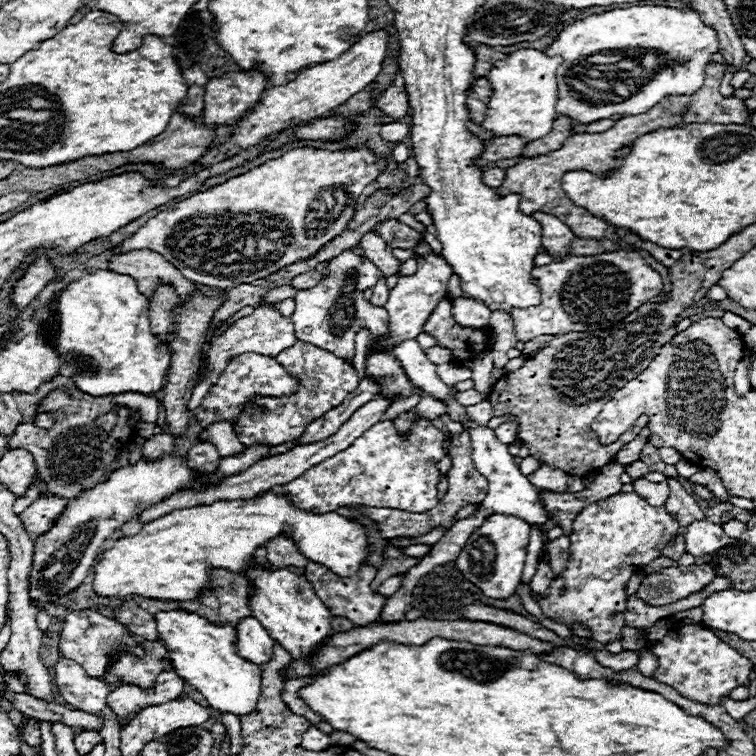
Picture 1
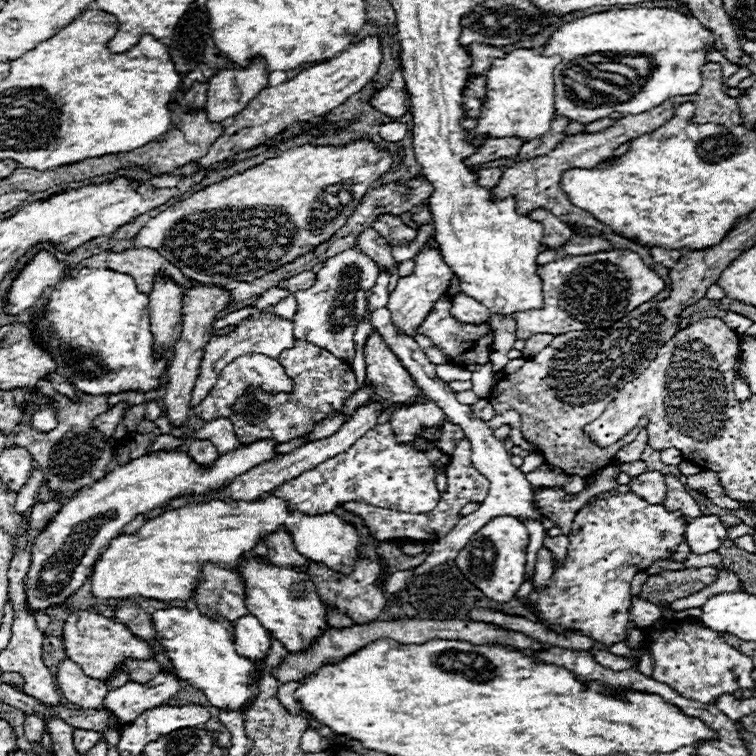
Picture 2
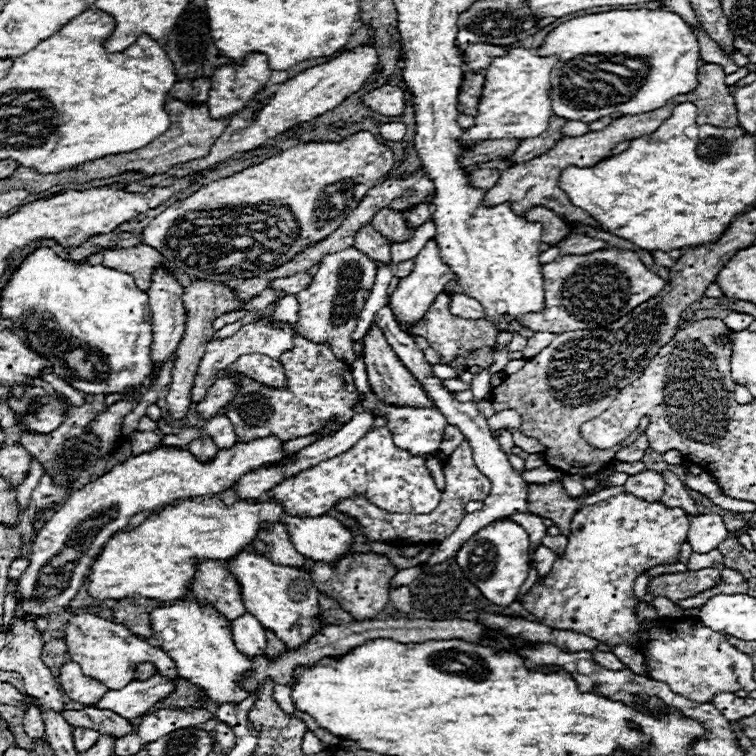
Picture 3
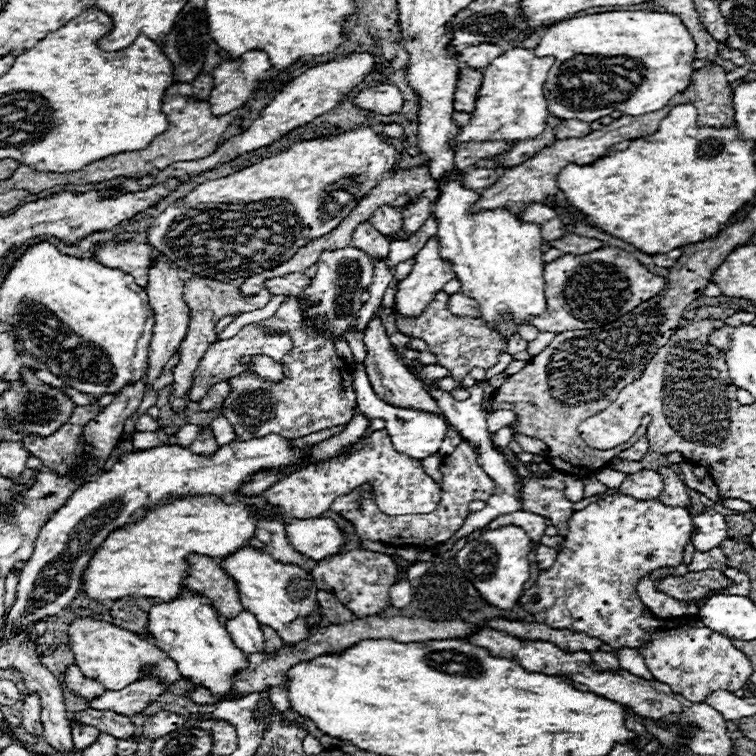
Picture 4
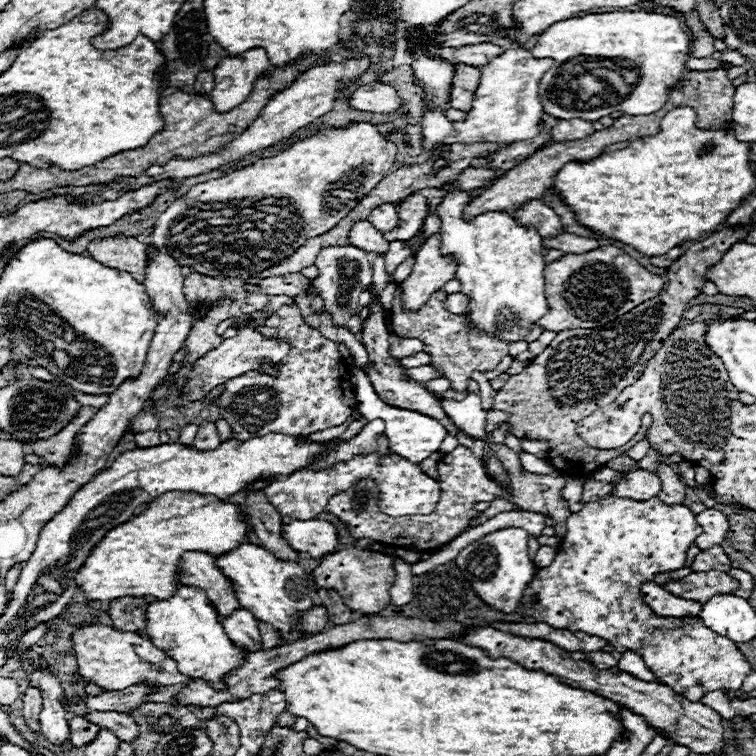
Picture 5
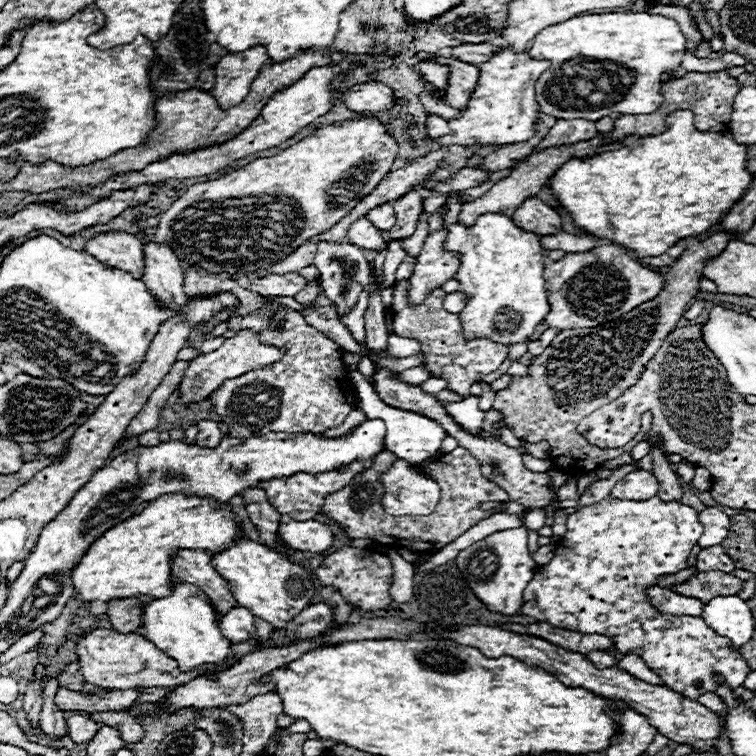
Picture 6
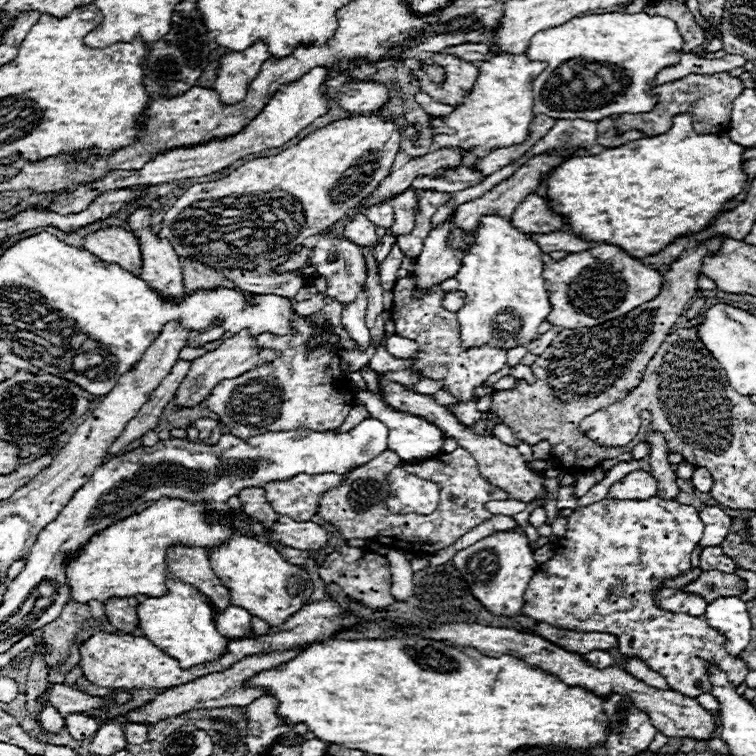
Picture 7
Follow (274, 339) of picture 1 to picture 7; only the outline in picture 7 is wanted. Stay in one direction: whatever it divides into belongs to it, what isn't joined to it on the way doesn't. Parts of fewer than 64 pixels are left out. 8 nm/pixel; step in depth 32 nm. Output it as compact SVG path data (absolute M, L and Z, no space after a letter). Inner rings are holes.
M242 330L238 332L236 336L228 338L222 342L220 348L212 350L212 352L206 352L204 356L192 360L192 366L190 366L190 372L184 376L178 392L176 392L176 404L178 406L184 406L184 408L190 408L194 404L200 404L202 400L206 400L212 392L212 388L216 384L220 384L224 378L238 378L240 374L256 368L256 366L264 366L268 362L276 360L276 350L270 350L270 348L260 348L256 344L256 338L252 334L248 334L248 330Z

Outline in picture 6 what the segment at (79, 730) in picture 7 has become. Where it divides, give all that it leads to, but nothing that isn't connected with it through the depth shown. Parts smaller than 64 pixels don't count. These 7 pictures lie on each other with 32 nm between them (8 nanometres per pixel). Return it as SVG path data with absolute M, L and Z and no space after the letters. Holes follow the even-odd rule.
M80 714L68 716L68 734L70 734L72 742L76 742L76 744L90 742L98 730L100 730L100 726L96 726L96 722L92 722L90 718L84 718Z

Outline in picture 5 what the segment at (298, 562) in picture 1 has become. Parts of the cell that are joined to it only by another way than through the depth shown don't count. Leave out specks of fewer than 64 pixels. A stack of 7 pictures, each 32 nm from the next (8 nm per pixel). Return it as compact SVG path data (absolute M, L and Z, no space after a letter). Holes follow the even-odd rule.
M248 492L248 514L254 524L254 532L268 552L286 562L300 562L300 554L286 542L282 534L282 516L276 512L264 492Z

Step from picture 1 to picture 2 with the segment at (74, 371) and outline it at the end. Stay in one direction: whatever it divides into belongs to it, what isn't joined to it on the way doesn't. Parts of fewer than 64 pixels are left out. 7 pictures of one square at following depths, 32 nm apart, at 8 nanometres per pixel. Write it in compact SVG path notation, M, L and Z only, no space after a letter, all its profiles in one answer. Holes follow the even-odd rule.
M38 252L8 292L6 312L20 316L26 310L32 310L32 320L44 310L44 316L36 320L38 340L56 354L56 374L70 378L76 390L100 396L130 390L150 392L160 386L168 359L154 357L148 296L138 292L132 276L108 268L82 268L76 278L68 278L64 264L58 264L48 252ZM48 286L54 286L50 298L42 308L36 308ZM46 326L54 326L54 330L46 332Z

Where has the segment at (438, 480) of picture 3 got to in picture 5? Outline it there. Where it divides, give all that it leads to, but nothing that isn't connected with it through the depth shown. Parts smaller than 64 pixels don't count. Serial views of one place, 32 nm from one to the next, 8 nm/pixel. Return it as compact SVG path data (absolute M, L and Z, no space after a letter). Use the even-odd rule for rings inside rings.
M435 452L431 454L428 458L423 460L419 466L423 472L425 472L431 478L438 480L438 472L436 470L436 465L438 464L439 460L443 458L443 454L440 452Z

